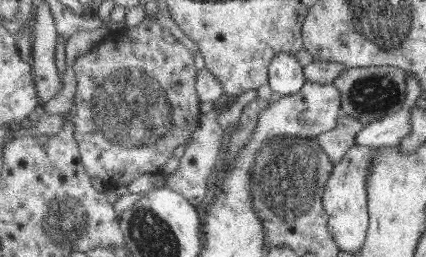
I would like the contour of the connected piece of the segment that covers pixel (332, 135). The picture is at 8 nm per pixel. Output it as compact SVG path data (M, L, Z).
M341 115L341 121L337 121L337 129L330 129L328 132L320 133L317 136L317 145L321 145L328 154L328 159L336 164L343 154L347 152L355 141L355 133L359 131L365 123L347 115Z

